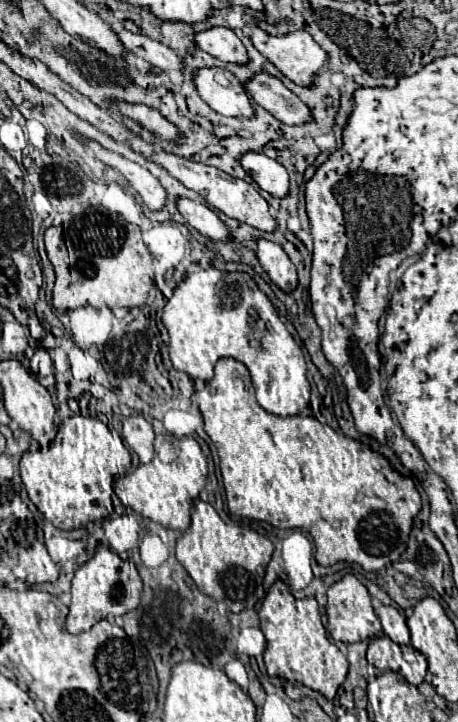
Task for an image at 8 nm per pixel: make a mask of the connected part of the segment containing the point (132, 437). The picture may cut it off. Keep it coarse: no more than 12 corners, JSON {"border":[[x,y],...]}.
{"border":[[143,416],[125,418],[121,436],[143,464],[153,460],[155,434]]}

